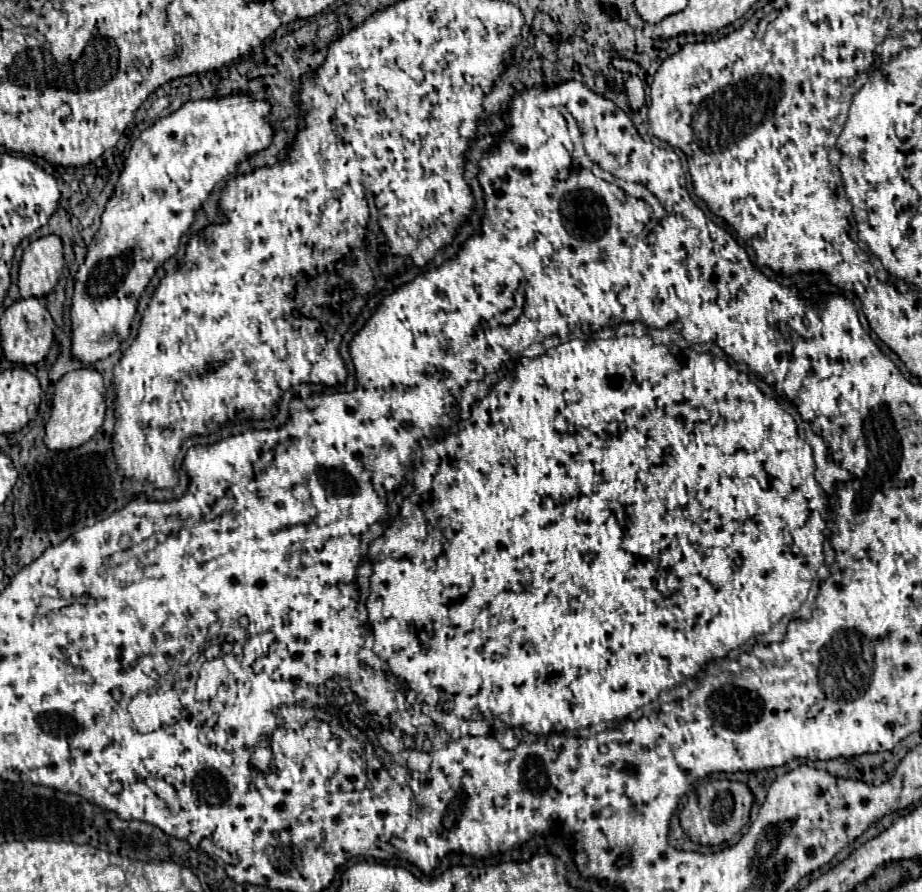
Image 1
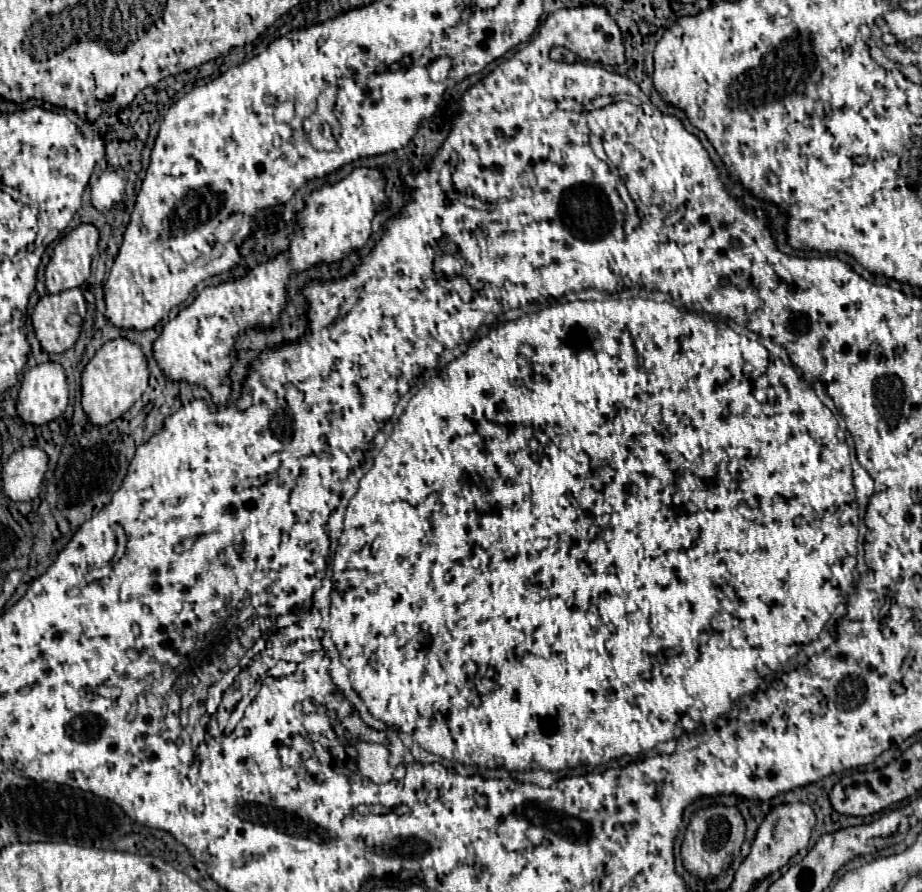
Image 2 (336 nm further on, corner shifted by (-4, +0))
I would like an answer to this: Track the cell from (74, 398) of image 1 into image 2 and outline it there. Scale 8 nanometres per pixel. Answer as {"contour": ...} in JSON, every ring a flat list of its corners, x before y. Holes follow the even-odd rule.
{"contour":[[114,339,104,343,82,371,82,409,92,425,108,425,122,417,148,387,148,365,136,343]]}

